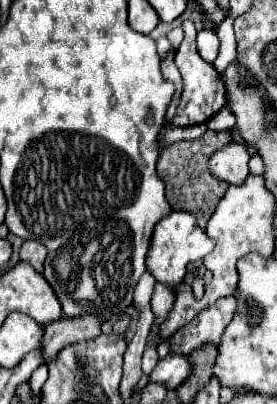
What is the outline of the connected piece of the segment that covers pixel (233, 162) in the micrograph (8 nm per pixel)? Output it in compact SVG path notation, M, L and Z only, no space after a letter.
M228 144L228 148L218 150L210 158L210 172L228 180L230 184L240 184L248 176L248 152L244 144Z

